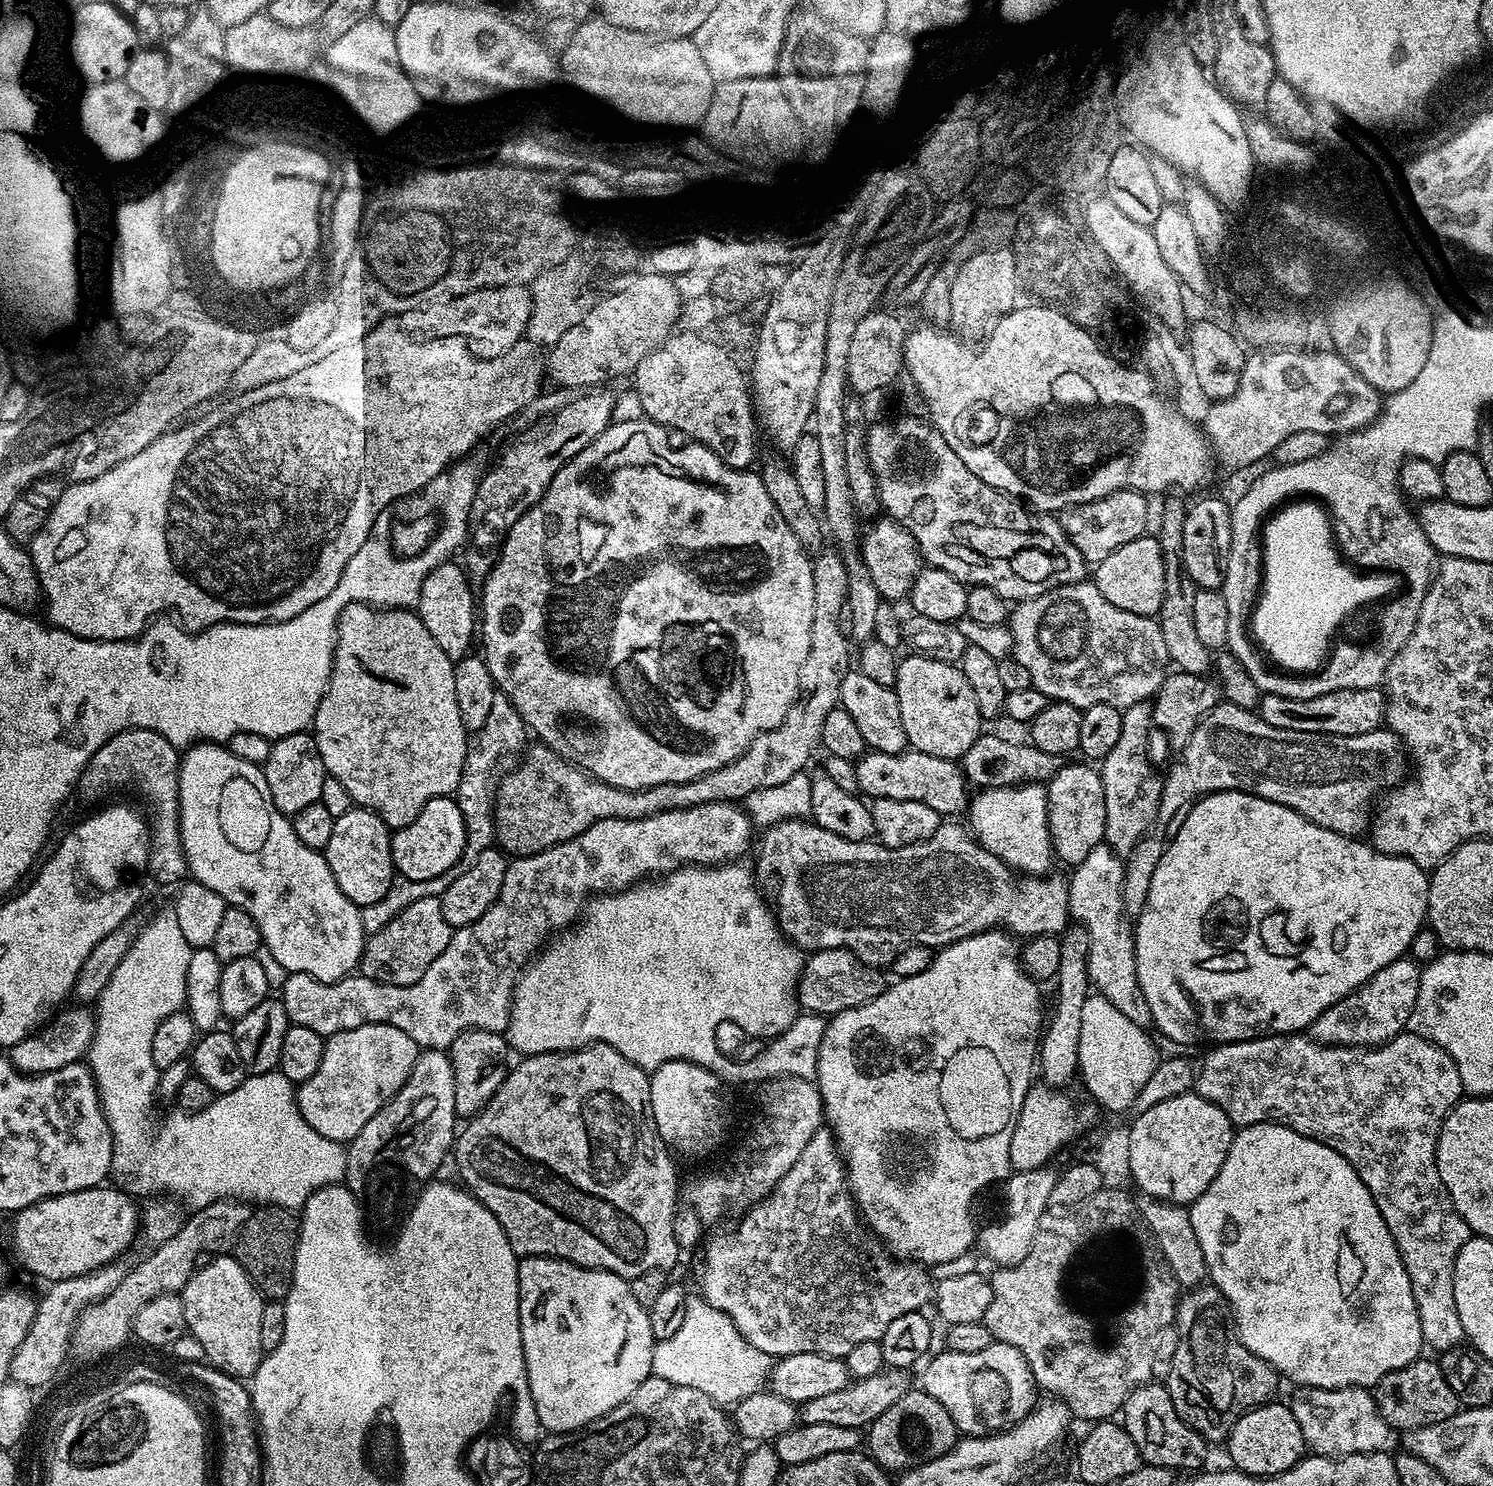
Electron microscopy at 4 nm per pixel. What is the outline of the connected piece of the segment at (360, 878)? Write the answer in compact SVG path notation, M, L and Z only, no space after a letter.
M353 806L346 810L346 814L337 816L323 854L330 866L330 874L334 874L334 882L338 882L338 890L342 890L342 894L350 898L357 908L362 910L386 898L394 879L392 832L377 812Z

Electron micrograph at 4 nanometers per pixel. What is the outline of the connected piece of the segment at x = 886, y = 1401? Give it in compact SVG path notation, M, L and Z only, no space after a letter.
M888 1368L870 1378L850 1382L842 1390L834 1390L830 1394L810 1398L804 1404L799 1405L799 1423L867 1429L878 1417L886 1414L886 1410L890 1410L890 1406L894 1406L894 1402L898 1402L898 1398L902 1398L902 1394L913 1391L914 1376L911 1376L912 1374L907 1368Z

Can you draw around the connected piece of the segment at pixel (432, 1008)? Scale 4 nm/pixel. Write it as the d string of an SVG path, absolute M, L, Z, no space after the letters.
M732 802L680 808L678 811L660 812L657 816L647 816L641 820L603 820L572 840L547 848L534 856L513 859L506 870L506 878L502 878L502 890L490 910L486 910L478 922L455 929L450 938L450 946L446 946L446 950L442 950L442 954L430 962L430 970L426 970L418 982L410 986L390 986L353 974L344 980L326 984L310 978L310 974L293 972L279 990L278 998L284 1003L292 1024L307 1026L314 1030L314 1034L325 1038L367 1024L389 1024L410 1034L410 1038L414 1038L421 1049L447 1050L452 1047L454 1038L469 1028L503 1033L512 1013L512 993L534 953L553 934L575 925L593 894L619 894L625 888L649 878L667 877L685 866L719 866L739 861L740 855L752 844L752 831L754 825L749 813Z

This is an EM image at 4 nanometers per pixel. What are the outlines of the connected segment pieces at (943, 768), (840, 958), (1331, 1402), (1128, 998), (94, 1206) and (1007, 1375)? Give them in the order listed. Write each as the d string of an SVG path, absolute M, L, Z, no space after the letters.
M906 750L900 755L869 751L856 763L858 789L872 800L894 798L898 802L922 802L930 810L938 810L941 817L956 818L970 804L970 785L964 769L955 760L938 758L934 754Z
M821 948L813 951L805 959L800 975L800 985L796 988L799 1007L805 1013L816 1013L825 1018L836 1016L842 1010L862 1006L882 994L886 980L879 976L871 964L863 964L852 952L845 948Z
M1306 1388L1291 1389L1290 1407L1298 1430L1302 1430L1307 1451L1318 1456L1353 1456L1363 1452L1378 1452L1385 1447L1390 1429L1376 1405L1376 1397L1366 1388Z
M1107 843L1099 844L1080 864L1075 865L1068 886L1068 910L1071 919L1083 926L1089 936L1088 979L1095 991L1104 996L1135 1024L1153 1023L1151 1008L1140 992L1136 973L1136 938L1124 911L1122 882L1125 861Z
M108 1187L87 1188L81 1192L61 1196L47 1196L45 1200L15 1213L11 1217L12 1252L16 1255L17 1262L26 1271L41 1276L44 1282L55 1282L85 1276L88 1272L105 1268L117 1261L137 1237L138 1204L136 1208L135 1202L131 1200L133 1197L127 1191L119 1192L116 1188Z
M993 1342L975 1354L941 1350L934 1356L923 1365L924 1373L918 1376L919 1387L946 1406L957 1433L965 1437L991 1436L1010 1428L1027 1418L1038 1403L1036 1378L1022 1350L1014 1346Z

